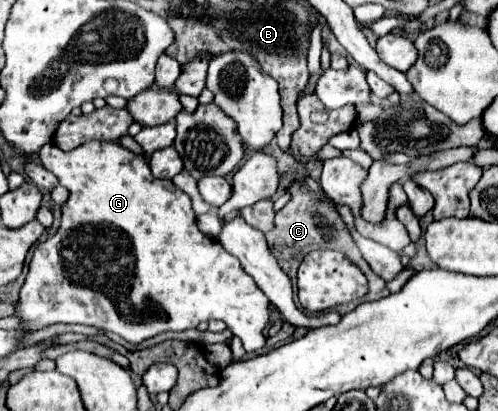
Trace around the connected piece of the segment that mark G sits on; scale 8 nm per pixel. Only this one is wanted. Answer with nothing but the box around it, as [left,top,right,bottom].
[16,140,270,352]

